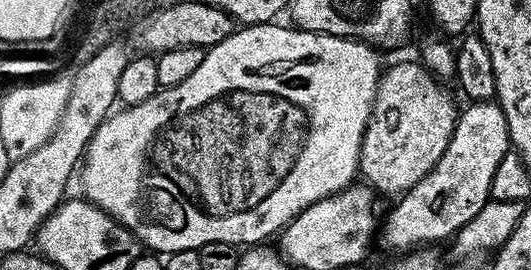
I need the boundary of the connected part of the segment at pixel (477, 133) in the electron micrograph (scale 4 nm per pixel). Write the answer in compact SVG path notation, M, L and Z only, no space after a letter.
M495 99L478 100L467 106L469 108L459 109L452 137L442 158L438 158L436 165L427 169L421 175L424 177L420 181L417 179L412 188L393 203L397 204L393 206L392 213L385 220L383 217L384 244L388 248L397 248L397 253L404 254L417 246L428 246L438 242L434 240L447 241L461 231L461 228L466 226L490 201L495 170L498 169L503 156L510 151L506 114Z

